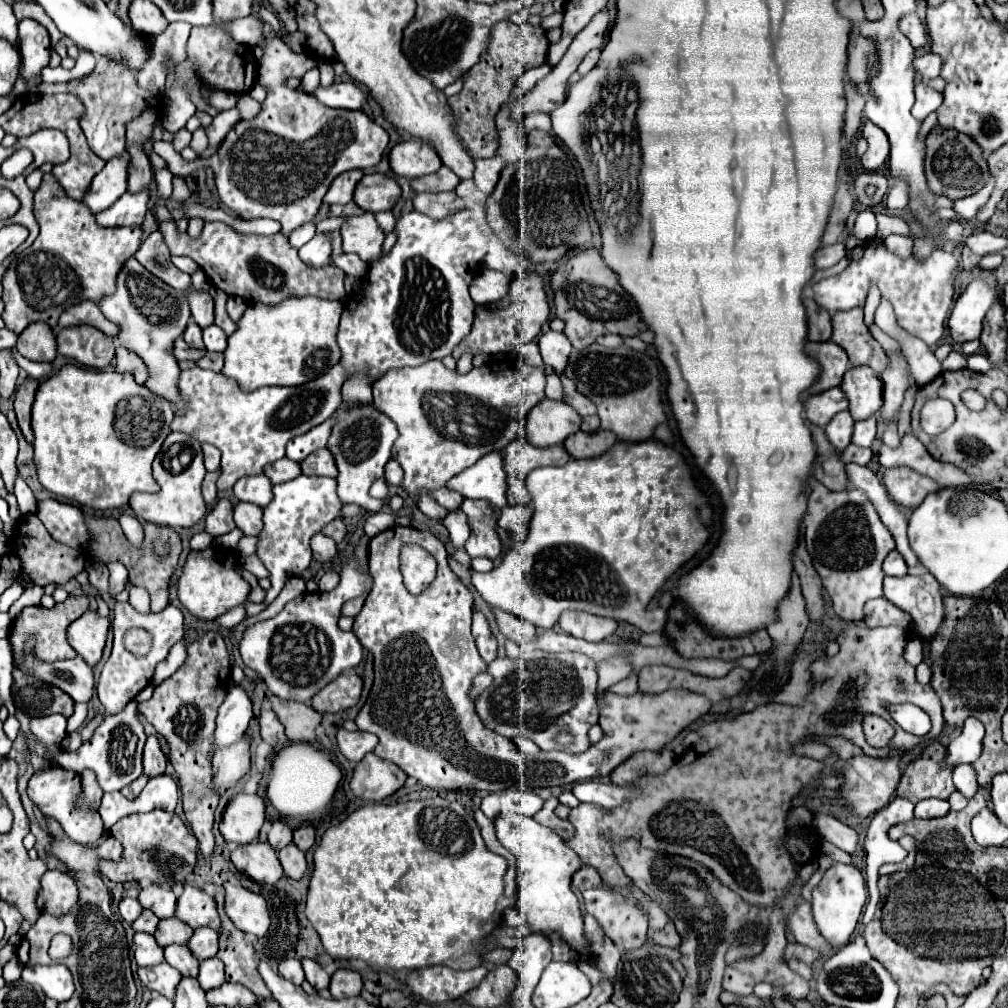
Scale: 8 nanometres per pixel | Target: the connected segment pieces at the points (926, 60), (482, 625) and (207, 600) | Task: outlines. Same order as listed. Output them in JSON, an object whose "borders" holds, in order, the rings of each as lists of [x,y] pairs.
{"borders":[[[[924,53],[924,55],[920,55],[920,57],[916,57],[912,61],[912,69],[916,69],[916,73],[920,73],[922,77],[932,79],[932,77],[938,77],[940,75],[942,59],[936,57],[934,53]]],[[[474,611],[474,615],[472,615],[472,635],[476,639],[480,657],[486,663],[492,663],[496,659],[496,637],[492,635],[486,617],[480,611]]],[[[208,547],[204,551],[192,551],[182,569],[182,577],[178,579],[180,603],[192,615],[196,615],[204,621],[212,621],[218,615],[226,613],[228,609],[242,605],[248,599],[250,585],[238,573],[238,565],[240,565],[240,557],[236,551],[232,551],[232,559],[230,559],[230,555],[222,553],[218,547]]]]}

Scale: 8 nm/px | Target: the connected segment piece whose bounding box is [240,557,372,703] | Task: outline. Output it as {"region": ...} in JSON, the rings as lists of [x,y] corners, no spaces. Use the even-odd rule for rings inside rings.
{"region":[[[354,557],[342,565],[342,573],[340,573],[340,583],[334,591],[328,593],[302,593],[300,597],[288,601],[284,605],[284,609],[266,621],[260,621],[252,627],[248,627],[244,631],[242,643],[240,643],[240,655],[242,661],[254,669],[264,683],[268,685],[268,689],[278,695],[280,699],[292,699],[292,701],[300,701],[300,703],[310,703],[310,699],[324,689],[334,677],[342,675],[346,669],[354,669],[360,661],[362,661],[362,645],[358,641],[356,635],[340,635],[338,629],[338,617],[340,617],[340,609],[342,609],[342,601],[350,599],[350,597],[358,597],[362,591],[370,591],[372,587],[372,577],[368,573],[362,573],[356,567]],[[318,629],[324,631],[324,635],[318,635]]]}

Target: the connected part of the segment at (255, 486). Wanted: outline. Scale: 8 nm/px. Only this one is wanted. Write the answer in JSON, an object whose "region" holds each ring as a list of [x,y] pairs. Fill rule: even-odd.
{"region":[[[266,475],[244,477],[234,485],[234,495],[238,501],[250,501],[254,505],[266,507],[272,501],[272,483]]]}

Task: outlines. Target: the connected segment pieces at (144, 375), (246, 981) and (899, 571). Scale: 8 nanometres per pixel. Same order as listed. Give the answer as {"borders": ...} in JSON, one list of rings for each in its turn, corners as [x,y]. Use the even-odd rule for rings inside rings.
{"borders":[[[[124,347],[116,349],[116,371],[118,373],[126,373],[126,371],[132,373],[136,383],[140,383],[140,381],[144,383],[148,379],[148,371],[146,371],[144,361],[136,353],[132,353]]],[[[218,895],[216,903],[222,917],[222,927],[230,933],[230,937],[220,935],[220,951],[216,955],[226,965],[226,979],[248,987],[258,997],[268,999],[270,997],[268,987],[264,985],[256,969],[254,947],[242,939],[242,931],[238,931],[234,923],[228,919],[228,915],[224,913],[224,895]]],[[[890,551],[890,553],[888,553],[888,557],[886,557],[884,563],[882,563],[882,571],[884,571],[886,575],[892,575],[892,577],[904,577],[904,575],[906,575],[906,563],[904,563],[904,559],[900,557],[898,551]]]]}

